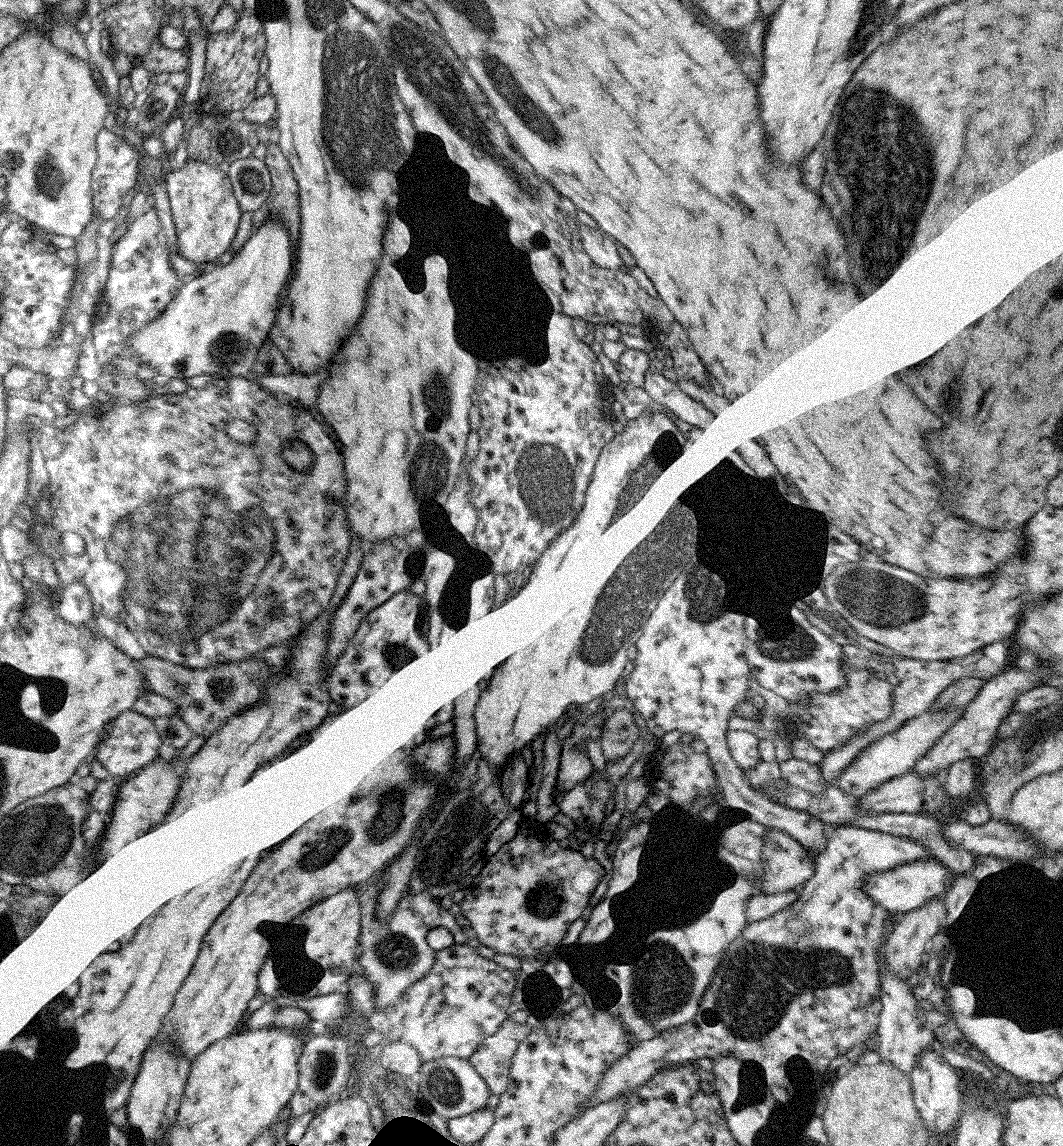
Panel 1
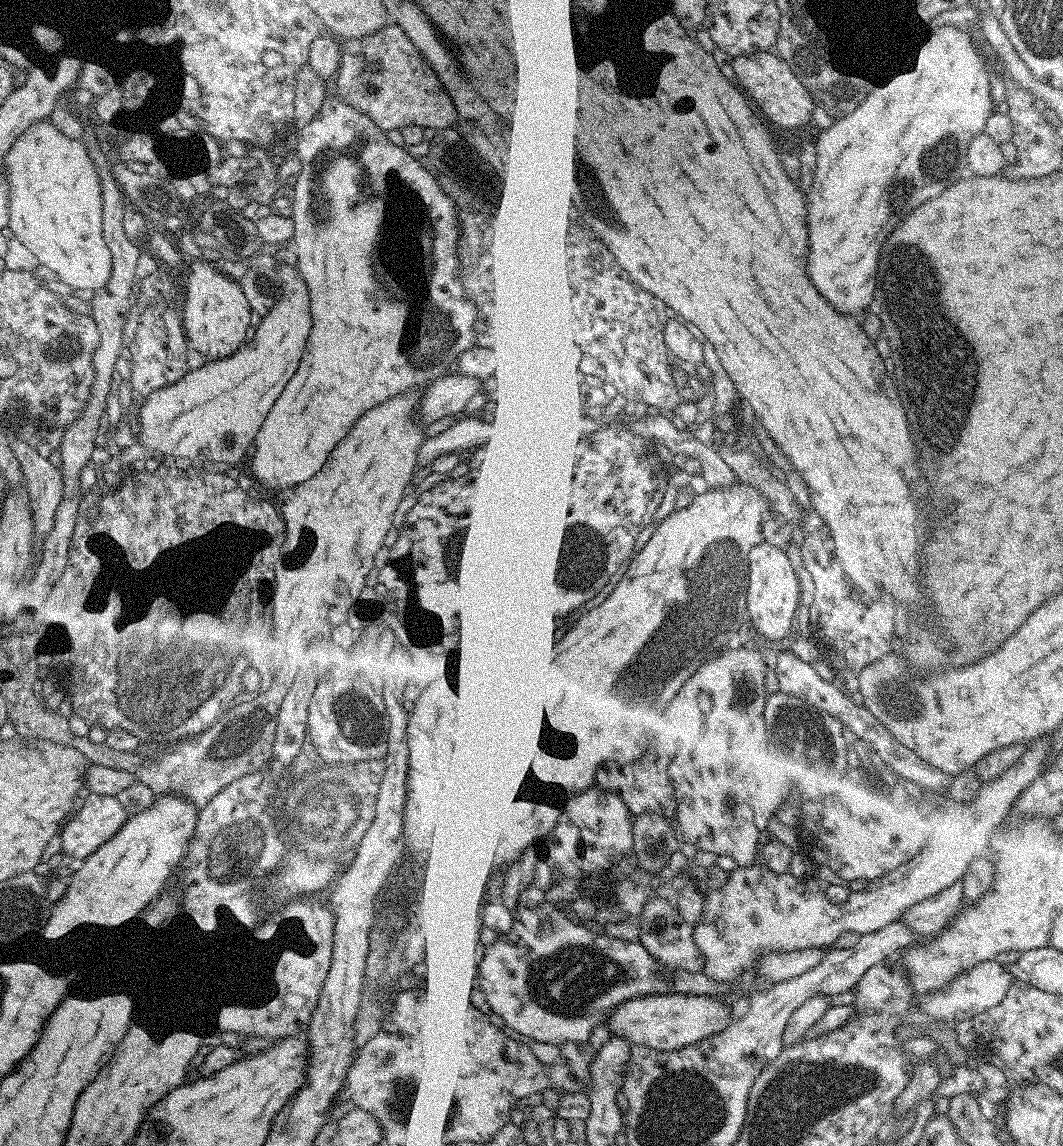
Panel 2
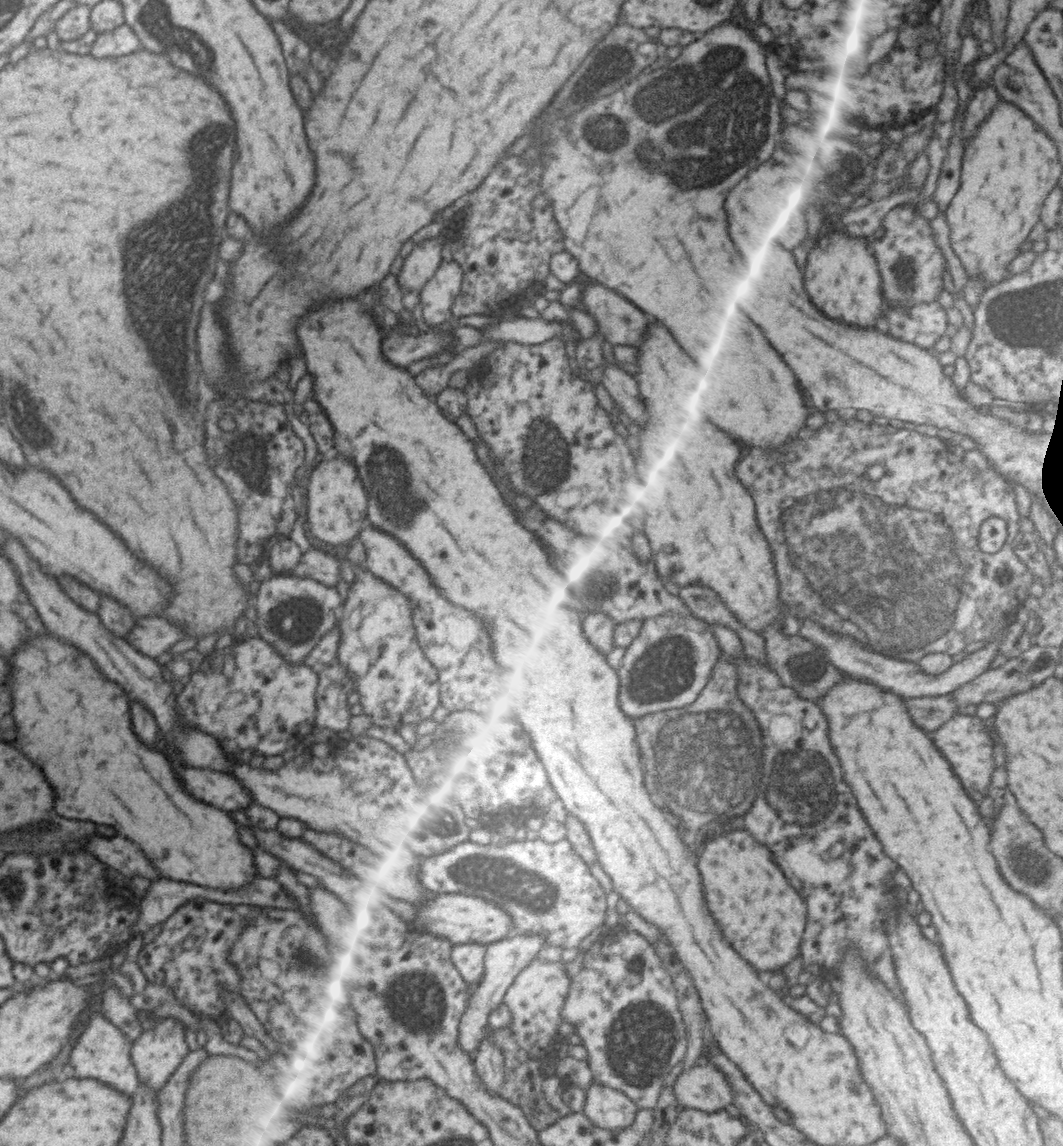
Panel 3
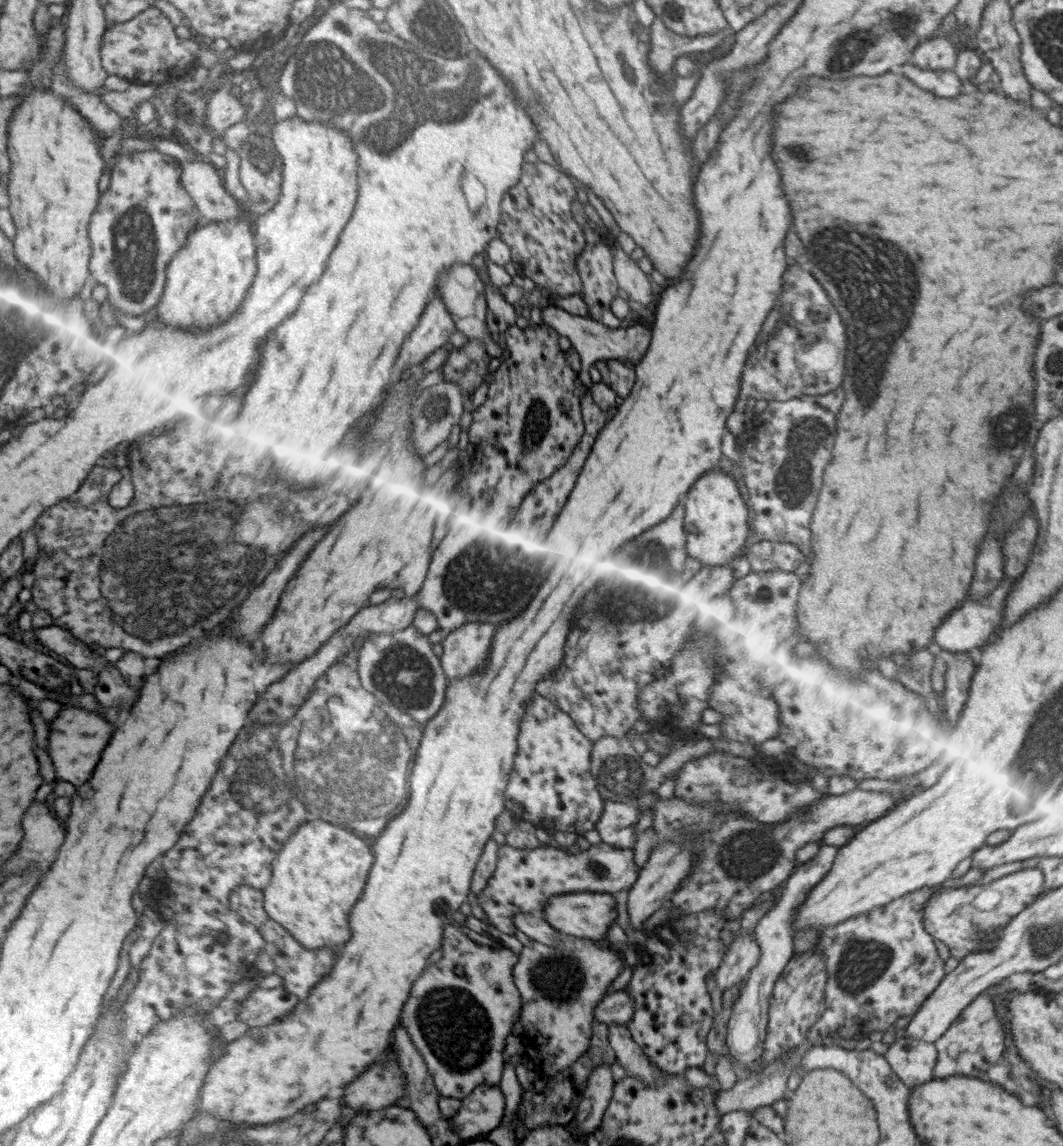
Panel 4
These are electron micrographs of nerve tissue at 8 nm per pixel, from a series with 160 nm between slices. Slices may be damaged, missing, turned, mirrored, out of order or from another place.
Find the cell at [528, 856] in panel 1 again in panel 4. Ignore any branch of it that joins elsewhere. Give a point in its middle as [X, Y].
[524, 878]

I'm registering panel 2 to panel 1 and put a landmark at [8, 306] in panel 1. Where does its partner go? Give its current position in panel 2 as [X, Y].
[50, 360]

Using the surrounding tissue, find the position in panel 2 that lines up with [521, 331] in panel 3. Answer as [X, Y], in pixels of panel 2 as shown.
[609, 419]

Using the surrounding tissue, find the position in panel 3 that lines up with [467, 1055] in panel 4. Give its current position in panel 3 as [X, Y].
[637, 1062]

